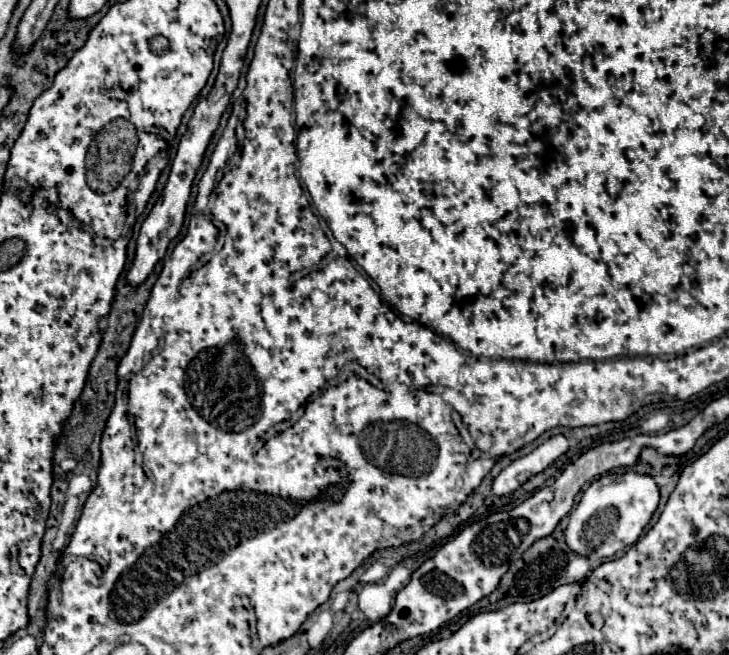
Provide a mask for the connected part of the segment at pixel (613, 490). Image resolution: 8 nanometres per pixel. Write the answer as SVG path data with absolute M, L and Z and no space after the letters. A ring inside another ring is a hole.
M625 472L621 476L609 474L605 480L599 478L589 484L589 488L583 492L579 504L571 512L569 526L565 530L565 540L569 548L581 556L589 556L595 548L595 552L603 558L613 556L623 546L631 546L639 540L643 528L651 520L653 512L659 504L659 486L649 474L637 474L637 472ZM607 516L613 516L613 522L607 520ZM599 526L599 538L595 538L595 530Z

